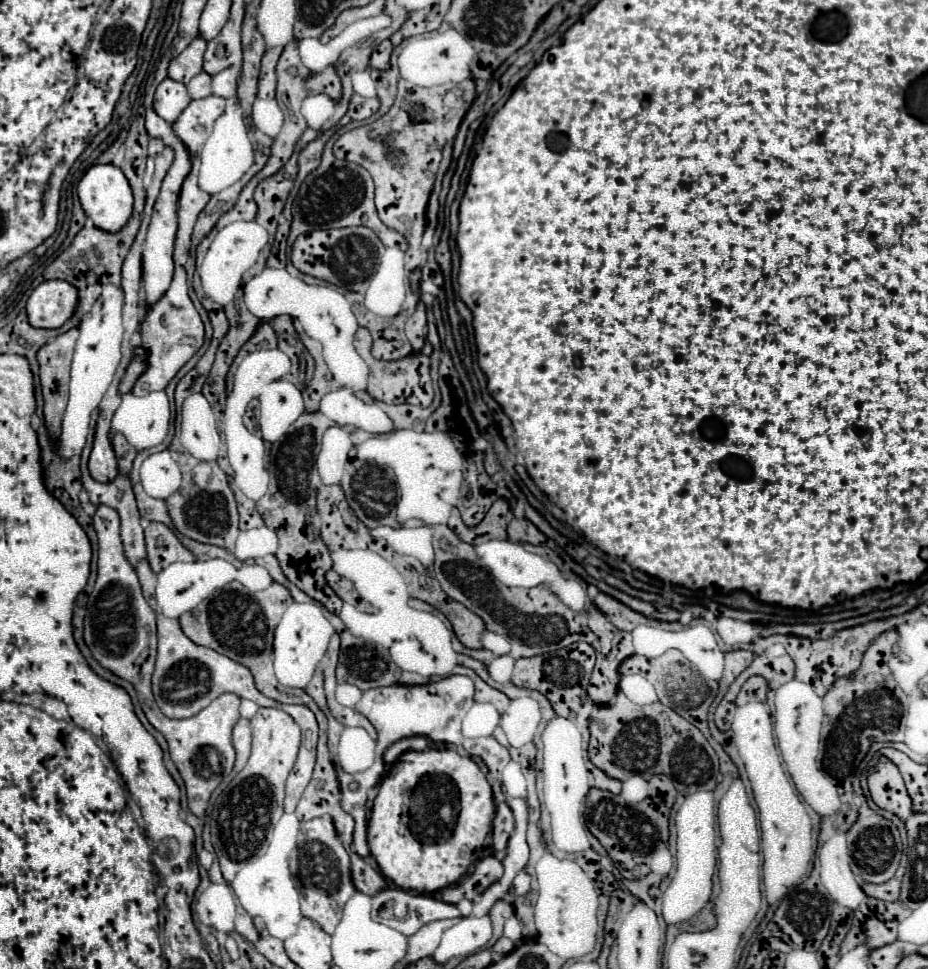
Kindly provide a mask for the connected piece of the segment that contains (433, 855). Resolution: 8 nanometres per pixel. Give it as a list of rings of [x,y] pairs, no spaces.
[[[406,751],[398,759],[396,771],[382,779],[368,821],[368,845],[384,877],[406,891],[432,893],[456,883],[466,869],[478,859],[474,851],[484,847],[494,819],[494,799],[486,775],[480,767],[460,757],[456,751]]]

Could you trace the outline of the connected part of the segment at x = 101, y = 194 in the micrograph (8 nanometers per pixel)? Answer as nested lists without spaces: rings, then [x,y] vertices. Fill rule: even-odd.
[[[112,163],[92,165],[78,183],[78,197],[86,215],[104,231],[120,231],[132,215],[132,189],[126,175]]]

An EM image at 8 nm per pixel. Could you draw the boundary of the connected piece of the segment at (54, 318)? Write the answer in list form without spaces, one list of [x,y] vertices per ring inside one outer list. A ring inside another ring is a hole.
[[[44,281],[26,301],[28,323],[42,329],[62,327],[72,317],[76,301],[78,291],[68,281]]]

